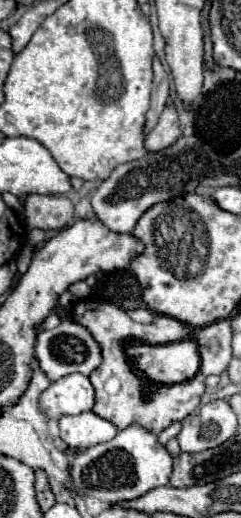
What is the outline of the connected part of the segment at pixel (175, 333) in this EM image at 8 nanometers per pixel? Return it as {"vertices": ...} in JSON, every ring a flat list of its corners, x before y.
{"vertices":[[80,300,74,306,74,320,86,326,96,342,100,342,102,348,102,364,90,374,90,382,96,390,96,404,94,404,94,414,100,418,110,420,116,424,118,430,124,430,130,424,140,424,156,434,160,434,164,428,168,428,174,420,184,420,190,416,196,406,200,404,200,398,204,394,204,374,196,374,194,378,174,384,174,386,144,386,142,376,132,368,124,354,124,342,126,340,140,340,148,344,168,344,168,342,178,342,186,340,192,334,192,326,158,314,152,324,138,324,134,322,124,310,110,302,88,302]]}

